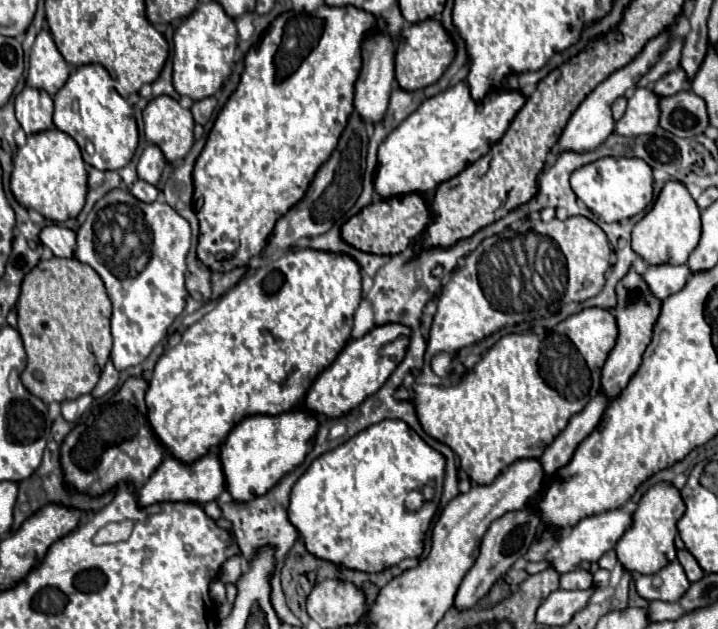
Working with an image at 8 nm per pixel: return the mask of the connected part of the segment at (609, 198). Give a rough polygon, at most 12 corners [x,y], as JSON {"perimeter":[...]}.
{"perimeter":[[599,158],[571,174],[577,198],[605,222],[653,198],[641,158]]}

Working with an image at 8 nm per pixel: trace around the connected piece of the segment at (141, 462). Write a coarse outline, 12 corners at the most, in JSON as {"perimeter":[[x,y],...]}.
{"perimeter":[[129,378],[59,448],[69,492],[145,482],[165,448]]}

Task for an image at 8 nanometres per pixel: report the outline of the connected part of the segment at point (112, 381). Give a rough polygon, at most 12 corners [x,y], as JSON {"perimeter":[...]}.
{"perimeter":[[113,360],[105,364],[91,394],[95,398],[117,386],[119,370]]}

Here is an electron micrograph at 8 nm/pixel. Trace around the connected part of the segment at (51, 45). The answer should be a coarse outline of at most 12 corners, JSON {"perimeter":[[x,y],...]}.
{"perimeter":[[41,30],[26,84],[55,96],[71,68]]}

